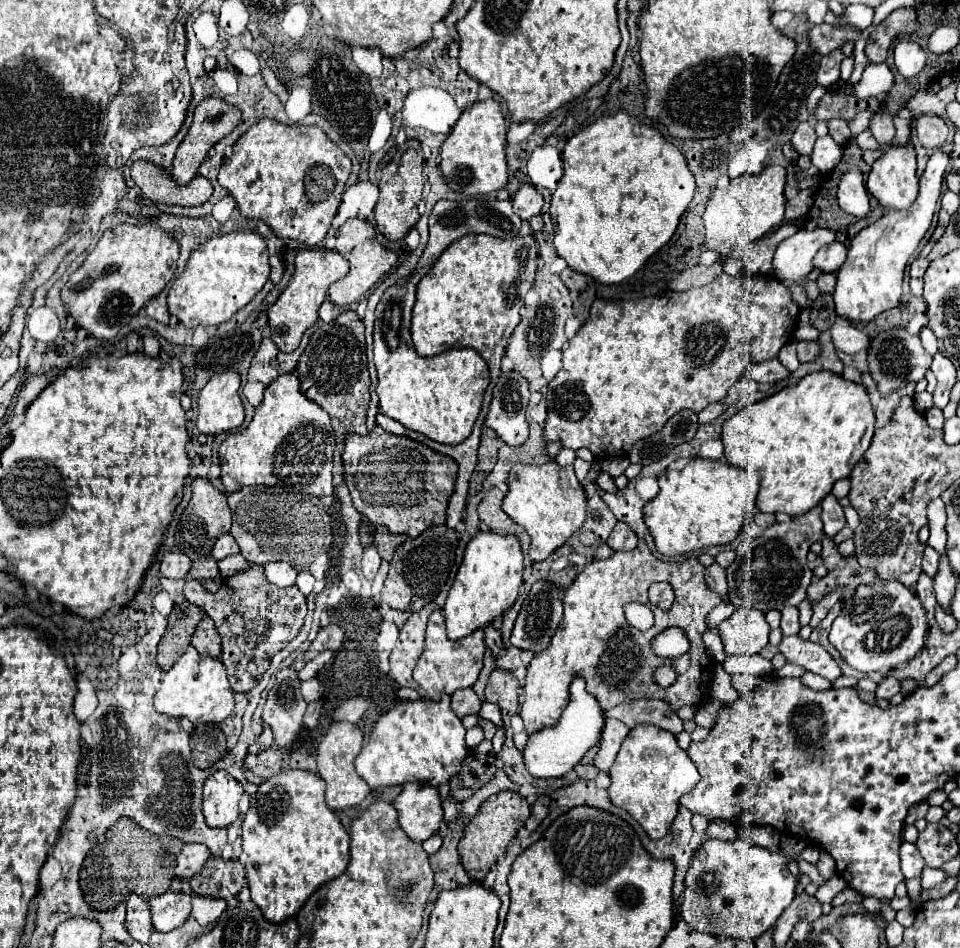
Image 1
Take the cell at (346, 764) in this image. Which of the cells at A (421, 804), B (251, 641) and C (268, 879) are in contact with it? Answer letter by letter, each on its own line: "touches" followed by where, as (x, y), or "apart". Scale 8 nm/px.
A: apart
B: apart
C: touches (324, 794)

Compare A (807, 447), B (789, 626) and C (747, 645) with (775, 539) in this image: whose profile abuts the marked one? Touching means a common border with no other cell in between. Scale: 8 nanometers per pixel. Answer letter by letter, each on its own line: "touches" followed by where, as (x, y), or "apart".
A: touches (806, 512)
B: touches (788, 605)
C: touches (751, 607)

